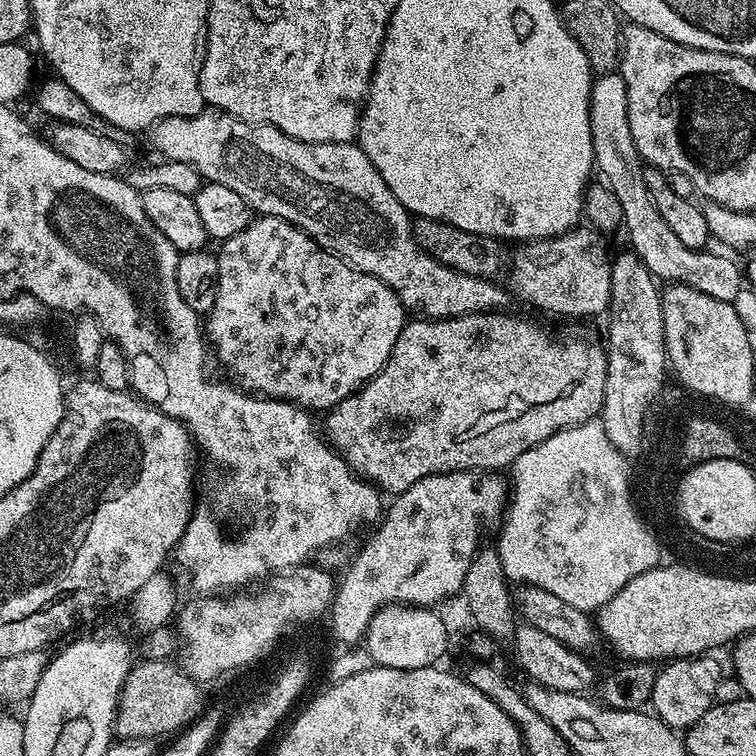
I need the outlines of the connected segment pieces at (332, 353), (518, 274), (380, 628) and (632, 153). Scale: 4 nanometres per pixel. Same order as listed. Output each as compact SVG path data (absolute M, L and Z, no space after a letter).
M257 215L240 233L223 241L222 248L224 248L224 253L219 253L218 256L220 273L216 279L216 297L207 309L206 340L214 356L214 351L216 351L221 366L233 376L231 379L243 391L270 400L285 400L287 404L294 404L305 410L313 410L312 408L331 410L336 407L338 402L342 402L348 396L353 396L360 389L361 384L367 384L368 381L374 379L382 370L382 366L386 366L386 362L394 350L394 342L406 323L405 306L396 297L396 292L390 290L390 286L386 286L370 274L359 272L350 264L345 264L339 256L333 256L331 252L320 247L301 228L296 228L290 222L277 216Z
M577 226L560 236L521 243L506 268L511 295L556 316L603 317L611 302L611 263L598 237L595 231Z
M388 605L377 611L364 639L371 661L388 669L422 669L439 663L448 648L448 628L435 612L412 605Z
M618 72L603 73L593 81L588 114L593 165L620 204L622 226L626 228L631 251L646 265L655 279L669 285L685 284L720 302L733 303L742 287L741 265L739 268L730 257L719 256L716 252L700 256L704 254L697 249L682 246L674 230L657 212L657 206L645 184L644 163L630 134L626 86Z

